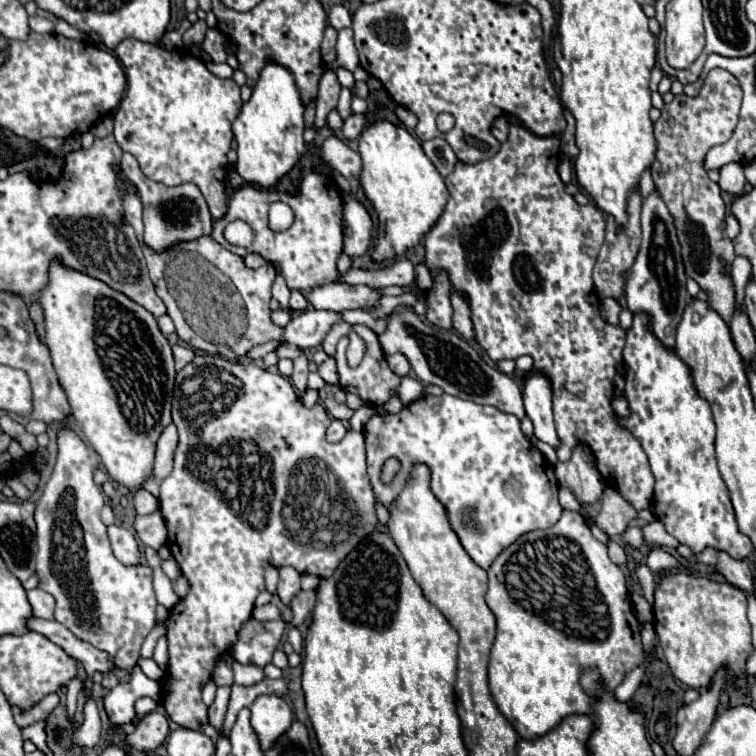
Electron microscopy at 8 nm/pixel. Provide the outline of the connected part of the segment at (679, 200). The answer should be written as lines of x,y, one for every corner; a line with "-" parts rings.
711,69
697,97
687,97
685,93
675,95
675,99
661,109
661,117
655,123
659,149
657,159
651,165
651,177
655,181
657,193
673,215
677,239
681,243
685,275
699,283
699,287
707,293
707,305
727,323
735,311
731,279
735,251
731,239
723,233
727,211
721,199
721,189
709,179
707,171
703,169
703,161
711,147
725,143
733,135
733,127
737,125
739,117
741,95
739,81
725,69

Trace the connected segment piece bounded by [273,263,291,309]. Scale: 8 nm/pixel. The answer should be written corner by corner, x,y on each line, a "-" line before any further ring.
275,263
275,271
277,271
277,277
275,277
275,283
273,283
273,297
279,301
279,305
281,305
281,309
287,309
287,305
289,305
289,287
287,287
287,283
285,283
285,279
283,279
283,275
281,275
281,267

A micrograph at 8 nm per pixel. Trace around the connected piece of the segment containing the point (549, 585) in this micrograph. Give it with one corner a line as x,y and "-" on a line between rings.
563,511
561,519
557,521
557,525
553,525
551,529
545,531
531,531
525,533
523,537
519,537
513,545
509,545
505,551
499,553
499,557
493,561
491,569
489,569
489,591
485,595
485,601
489,605
489,609
493,611
495,619
497,619
497,639
493,643
491,649
491,661
489,661
489,687
491,687
491,695
499,707
499,711
511,721
511,725
515,727
515,731
519,733
521,739
525,741
535,741
537,737
549,733
553,727
557,727
561,723
561,719
565,719
567,715
579,713
579,715
591,715
593,713
593,697
589,693
585,693
585,689
581,687
581,671
585,669
597,669
601,675
601,683
605,691
615,691
615,687
625,679
625,675
635,669
641,659
643,659
643,649
641,649
641,633
637,627
637,617
631,609
631,601
629,601
629,591
627,591
627,583
625,583
625,575
623,571
609,559
607,555
607,547
603,543
599,543
589,527
585,525
583,517
575,511

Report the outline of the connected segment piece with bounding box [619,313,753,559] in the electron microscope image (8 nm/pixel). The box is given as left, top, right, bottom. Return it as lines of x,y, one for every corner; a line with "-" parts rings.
635,313
633,327
627,331
627,345
623,351
623,359
627,363
625,377
625,397
629,401
631,415
629,419
619,419
623,427
627,427
643,445
651,471
655,475
655,493
653,505
657,509
657,517
663,521
665,531
673,535
681,545
687,545
695,555
705,547
717,547
721,551
729,551
735,559
745,559
751,553
749,537
741,535
735,523
733,505
729,499
729,491
723,483
723,477
717,469
715,461
715,423
711,415
709,403
695,393
693,379
689,367
675,355
675,351
661,347
661,341
649,333
649,317
643,313

